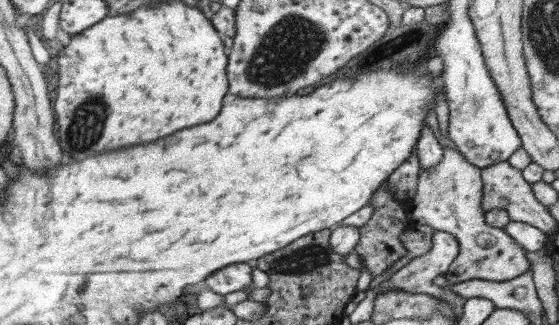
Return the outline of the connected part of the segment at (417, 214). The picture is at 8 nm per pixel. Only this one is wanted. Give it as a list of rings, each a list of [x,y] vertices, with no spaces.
[[[443,148],[439,162],[418,173],[411,207],[405,212],[409,222],[448,232],[457,241],[458,253],[443,274],[451,284],[473,279],[503,282],[519,276],[529,266],[524,249],[519,244],[502,228],[493,228],[484,223],[480,208],[482,183],[479,169],[469,164],[457,149]]]

